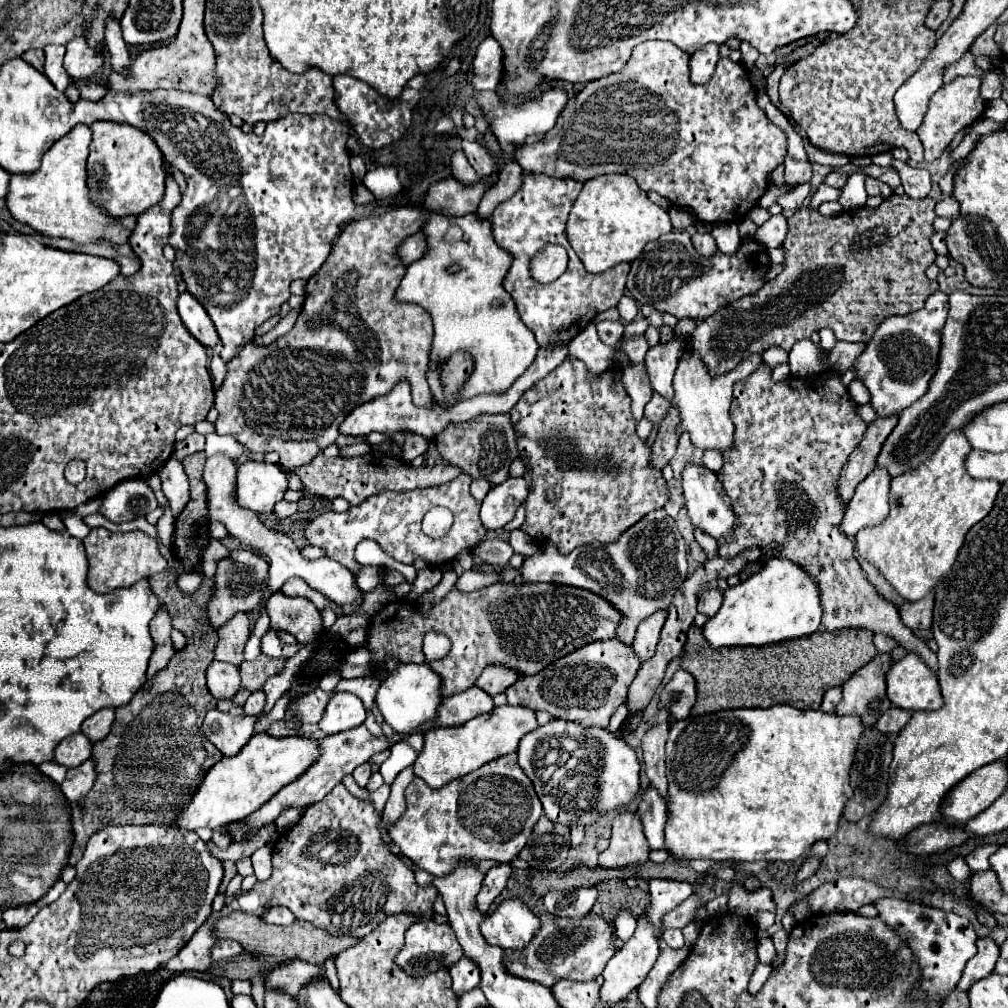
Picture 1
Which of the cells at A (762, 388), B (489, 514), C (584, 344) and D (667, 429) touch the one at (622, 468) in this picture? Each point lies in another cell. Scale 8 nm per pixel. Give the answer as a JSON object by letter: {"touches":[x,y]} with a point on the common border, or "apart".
{"A":"apart","B":{"touches":[528,489]},"C":{"touches":[587,367]},"D":{"touches":[651,460]}}

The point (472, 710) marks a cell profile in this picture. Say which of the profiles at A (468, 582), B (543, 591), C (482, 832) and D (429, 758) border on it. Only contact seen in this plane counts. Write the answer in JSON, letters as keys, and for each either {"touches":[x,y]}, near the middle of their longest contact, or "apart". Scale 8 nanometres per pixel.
{"A":"apart","B":{"touches":[458,693]},"C":"apart","D":{"touches":[461,723]}}

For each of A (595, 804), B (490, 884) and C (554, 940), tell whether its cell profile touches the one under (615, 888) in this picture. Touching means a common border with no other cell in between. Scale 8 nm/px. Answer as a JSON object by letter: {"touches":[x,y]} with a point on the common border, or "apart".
{"A":"apart","B":"apart","C":{"touches":[602,917]}}

